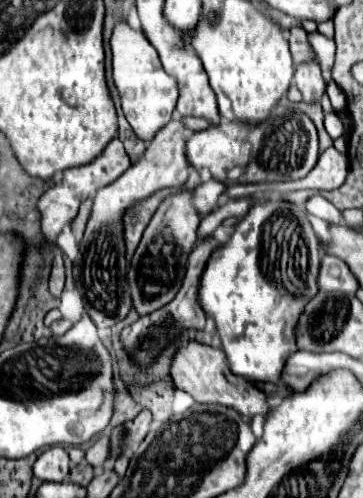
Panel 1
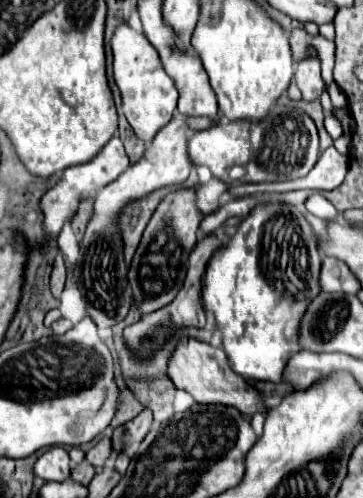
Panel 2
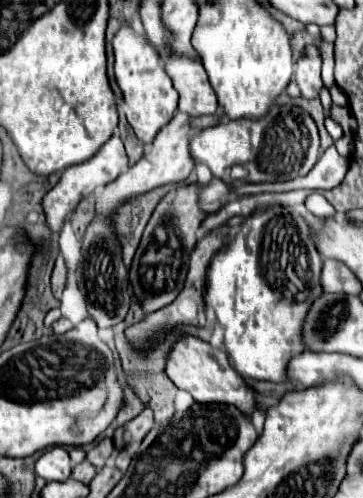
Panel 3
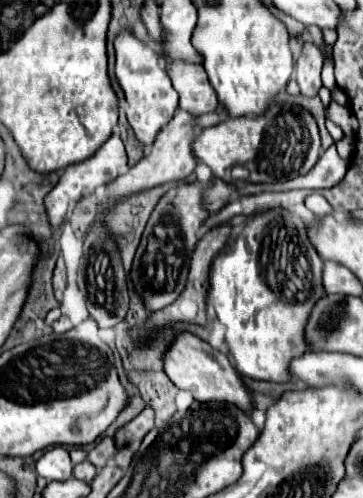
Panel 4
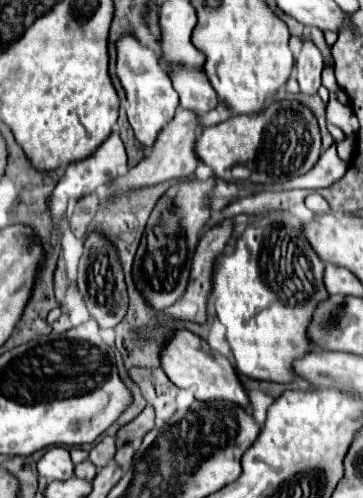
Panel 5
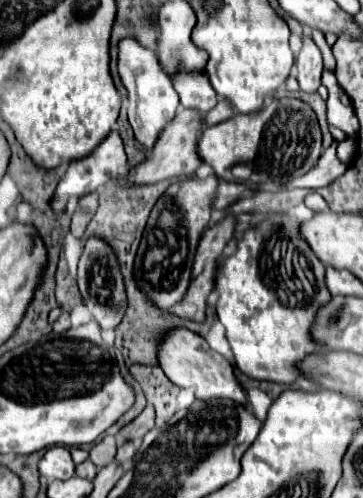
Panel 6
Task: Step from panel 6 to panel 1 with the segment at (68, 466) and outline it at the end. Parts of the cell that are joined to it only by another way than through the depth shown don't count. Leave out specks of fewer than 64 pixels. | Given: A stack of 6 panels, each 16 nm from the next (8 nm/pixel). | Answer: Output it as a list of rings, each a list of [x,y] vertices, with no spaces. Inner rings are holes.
[[[50,446],[34,462],[34,476],[42,482],[62,482],[70,472],[68,452],[62,446]]]

